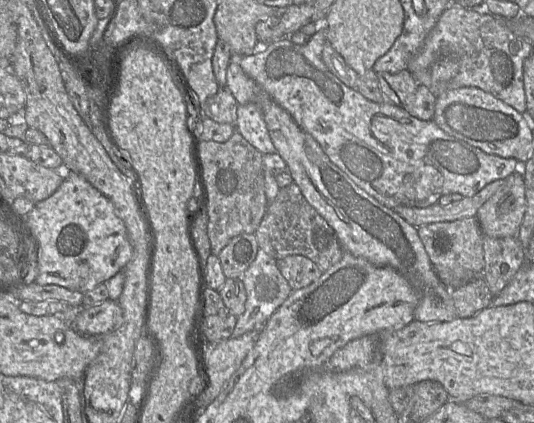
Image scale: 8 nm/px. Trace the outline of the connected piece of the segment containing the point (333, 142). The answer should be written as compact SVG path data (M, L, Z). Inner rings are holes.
M321 27L304 45L294 44L287 37L272 42L261 52L232 56L232 61L240 64L243 71L319 143L328 158L378 202L392 209L400 205L426 208L447 194L473 196L489 183L505 179L516 171L517 159L487 154L447 134L433 120L418 119L403 107L389 102L370 101L356 89L345 85L322 60L326 41L325 30Z

